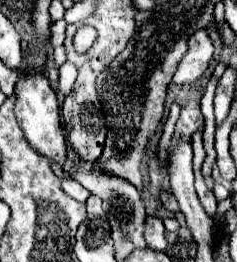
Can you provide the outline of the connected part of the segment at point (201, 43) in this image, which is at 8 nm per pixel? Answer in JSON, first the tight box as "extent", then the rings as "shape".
{"extent":[173,29,213,85],"shape":[[[197,29],[187,41],[187,53],[181,59],[181,63],[177,65],[177,71],[173,75],[173,83],[187,85],[187,83],[197,81],[205,73],[211,55],[213,55],[213,45],[211,45],[207,31]]]}

